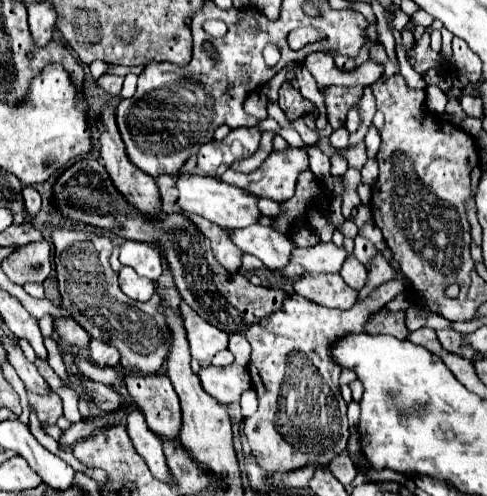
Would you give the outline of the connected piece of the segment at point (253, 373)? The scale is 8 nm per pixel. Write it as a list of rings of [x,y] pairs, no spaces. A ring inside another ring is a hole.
[[[389,280],[375,288],[365,300],[355,302],[349,310],[333,310],[313,304],[311,300],[291,294],[283,300],[281,310],[263,318],[255,326],[245,330],[245,338],[251,344],[251,360],[249,360],[249,376],[253,388],[259,396],[259,408],[253,416],[245,418],[245,436],[249,440],[251,452],[257,464],[267,472],[291,472],[309,464],[329,464],[335,456],[345,452],[349,440],[349,424],[347,424],[347,404],[339,392],[339,374],[341,368],[337,362],[331,362],[331,342],[335,338],[343,338],[343,334],[361,334],[365,332],[367,320],[377,314],[387,302],[391,302],[397,294],[405,292],[403,280]]]

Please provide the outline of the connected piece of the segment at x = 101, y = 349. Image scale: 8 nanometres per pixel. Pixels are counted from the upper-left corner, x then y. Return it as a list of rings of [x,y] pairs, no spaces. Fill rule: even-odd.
[[[91,340],[89,344],[91,350],[91,360],[97,366],[119,366],[119,350],[115,350],[115,346],[105,346],[105,342],[99,340]]]

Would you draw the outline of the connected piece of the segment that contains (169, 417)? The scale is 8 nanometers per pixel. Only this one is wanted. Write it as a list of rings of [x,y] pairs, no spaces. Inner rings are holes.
[[[129,374],[123,380],[129,396],[145,416],[147,426],[167,440],[179,440],[181,408],[179,398],[165,374]]]

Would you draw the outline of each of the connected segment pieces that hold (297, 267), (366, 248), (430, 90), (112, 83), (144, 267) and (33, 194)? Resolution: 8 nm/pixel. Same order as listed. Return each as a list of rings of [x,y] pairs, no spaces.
[[[319,242],[313,248],[295,248],[291,262],[275,272],[279,276],[301,276],[305,272],[339,272],[347,260],[347,250],[335,246],[333,242]]]
[[[355,236],[355,248],[353,248],[353,254],[355,254],[355,258],[357,258],[361,264],[367,264],[367,262],[377,254],[377,250],[375,250],[375,246],[373,246],[367,238]]]
[[[427,86],[427,108],[435,114],[445,114],[447,96],[437,86]]]
[[[105,74],[105,76],[101,76],[99,80],[97,80],[97,84],[105,90],[105,92],[109,92],[111,96],[115,96],[117,98],[117,94],[121,92],[121,84],[123,84],[123,76],[113,76],[113,74]]]
[[[125,240],[121,244],[119,262],[123,266],[135,268],[141,276],[145,276],[149,280],[157,280],[161,276],[161,272],[163,272],[161,264],[159,264],[159,256],[161,256],[159,250],[155,250],[155,246],[151,246],[151,244]]]
[[[33,186],[23,188],[23,202],[25,202],[25,212],[29,218],[35,218],[41,210],[41,196]]]

